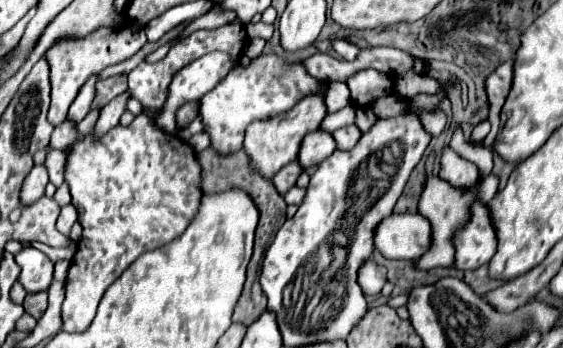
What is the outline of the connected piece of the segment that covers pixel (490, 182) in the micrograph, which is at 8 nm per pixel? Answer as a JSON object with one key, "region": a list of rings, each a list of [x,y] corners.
{"region":[[[493,173],[481,177],[477,185],[469,187],[469,189],[459,189],[459,187],[453,187],[451,183],[447,183],[445,179],[437,177],[437,175],[431,175],[427,179],[427,187],[421,195],[421,201],[419,201],[419,213],[423,217],[429,219],[431,227],[433,227],[433,243],[429,245],[429,251],[417,261],[417,267],[419,269],[433,269],[433,267],[447,267],[455,261],[455,245],[453,245],[453,239],[457,235],[459,229],[465,227],[465,221],[469,219],[471,215],[471,205],[475,201],[487,205],[493,195],[497,193],[497,177]]]}

